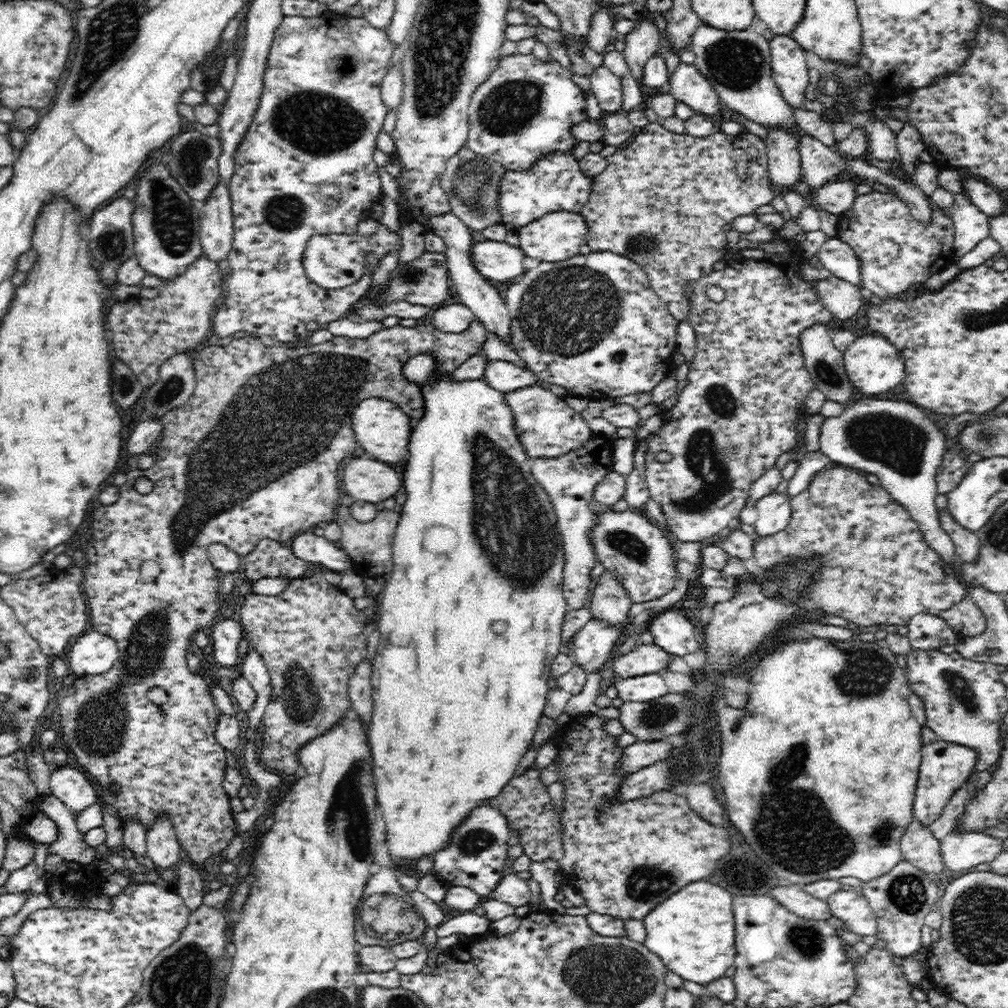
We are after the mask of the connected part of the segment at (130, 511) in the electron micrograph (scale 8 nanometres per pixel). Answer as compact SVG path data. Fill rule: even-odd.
M480 320L470 322L464 332L450 333L440 331L434 327L434 323L416 324L413 327L395 325L390 328L380 329L368 338L346 338L345 336L333 336L332 340L322 344L301 347L266 347L258 338L250 335L237 335L228 346L209 345L200 350L193 361L193 370L196 371L196 386L192 396L182 406L169 410L161 418L163 429L161 439L156 448L156 462L149 469L131 470L126 475L126 481L119 486L117 501L111 505L100 505L93 512L92 537L86 546L86 560L88 564L83 568L83 586L85 600L90 609L90 627L100 633L106 633L119 647L119 658L108 672L95 675L80 675L69 686L64 686L58 691L58 714L62 717L60 722L60 734L70 748L70 752L78 758L78 764L82 770L86 770L92 779L100 784L100 794L106 804L116 807L122 828L128 821L140 821L148 830L156 817L168 817L172 821L174 833L185 851L188 860L194 864L202 864L213 855L224 850L230 841L237 835L238 830L234 824L234 812L230 808L230 797L223 787L225 777L226 750L216 741L215 730L219 722L220 712L212 700L211 689L202 678L196 676L188 669L186 655L195 650L193 635L197 630L214 625L216 616L220 614L220 607L224 604L217 579L216 568L207 555L209 544L220 543L236 551L240 556L249 555L251 550L262 539L270 539L287 544L296 535L309 532L316 526L330 523L335 518L337 507L343 494L338 486L338 466L344 458L350 458L354 452L358 452L357 440L332 440L332 420L340 422L342 418L348 420L348 416L363 400L384 399L397 404L413 421L423 415L423 396L421 388L413 382L406 381L402 375L401 366L412 356L418 353L428 353L436 359L437 374L454 373L467 358L477 352L482 353L482 347L487 337L487 330ZM140 476L146 476L152 480L153 489L150 493L141 495L134 489L134 482ZM160 686L167 693L167 701L164 704L155 704L146 694L148 690ZM118 783L118 790L113 792L111 786Z

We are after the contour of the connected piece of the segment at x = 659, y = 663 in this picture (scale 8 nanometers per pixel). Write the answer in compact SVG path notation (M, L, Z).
M636 645L628 654L614 658L613 671L622 678L659 673L671 660L668 652L657 645Z

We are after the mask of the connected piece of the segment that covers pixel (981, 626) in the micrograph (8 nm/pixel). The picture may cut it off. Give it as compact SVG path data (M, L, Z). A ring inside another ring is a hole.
M966 597L958 604L954 604L950 610L940 612L940 619L944 619L951 630L961 639L965 637L979 636L986 630L987 621L980 608L972 598Z

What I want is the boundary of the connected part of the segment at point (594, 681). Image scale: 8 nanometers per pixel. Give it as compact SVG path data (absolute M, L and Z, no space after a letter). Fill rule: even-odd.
M592 671L586 674L586 684L582 686L582 692L572 696L566 706L564 706L564 713L568 714L571 718L578 715L595 714L604 719L619 719L620 711L612 705L609 708L599 708L595 704L595 699L598 695L601 674L597 671Z

